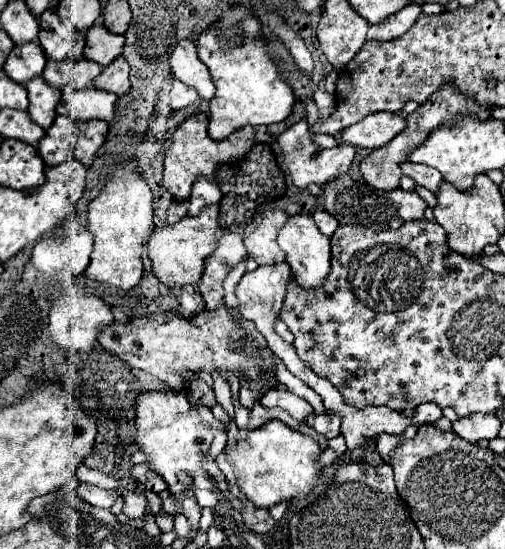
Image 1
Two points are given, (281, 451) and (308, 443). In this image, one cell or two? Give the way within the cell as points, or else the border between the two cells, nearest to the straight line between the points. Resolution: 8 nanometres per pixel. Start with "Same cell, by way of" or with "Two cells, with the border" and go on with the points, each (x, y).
Same cell, by way of (294, 447)

